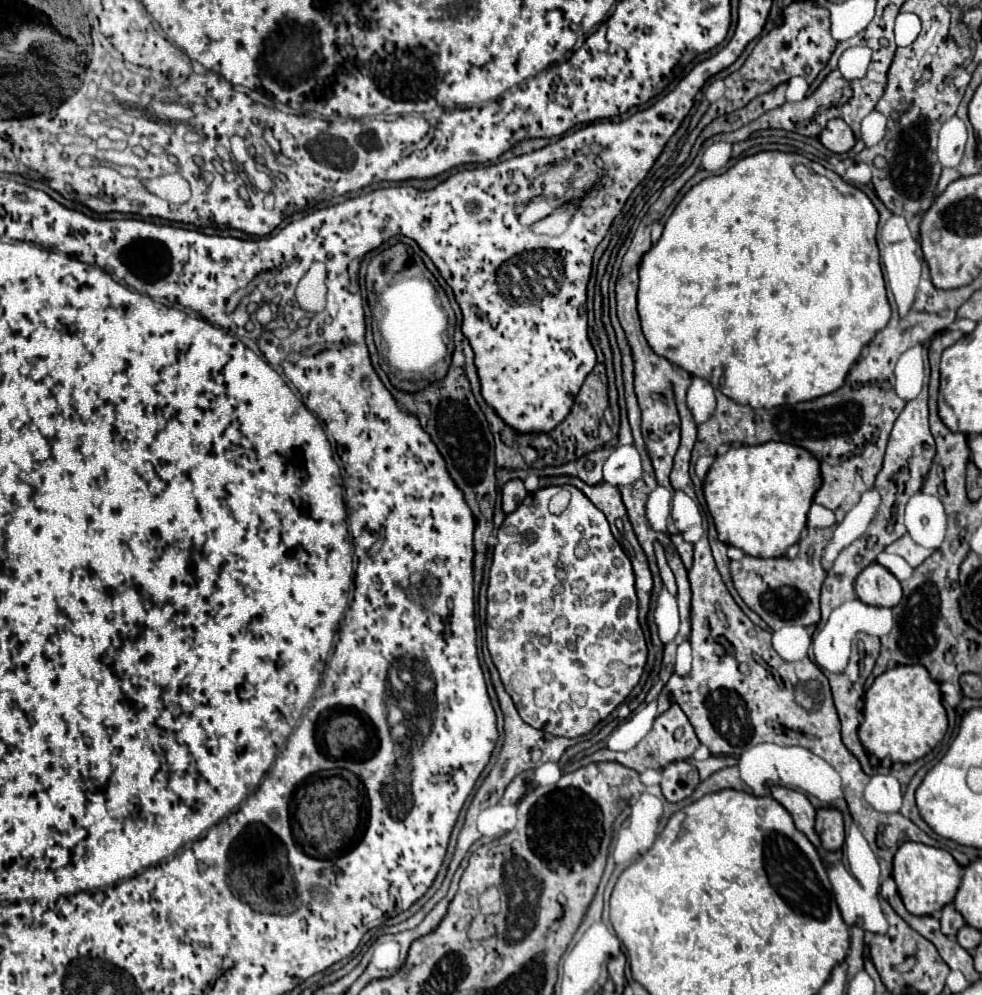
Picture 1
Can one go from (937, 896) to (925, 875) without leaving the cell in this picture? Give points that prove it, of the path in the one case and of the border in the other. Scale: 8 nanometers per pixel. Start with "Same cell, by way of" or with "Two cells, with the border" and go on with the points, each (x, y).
Same cell, by way of (939, 876)

